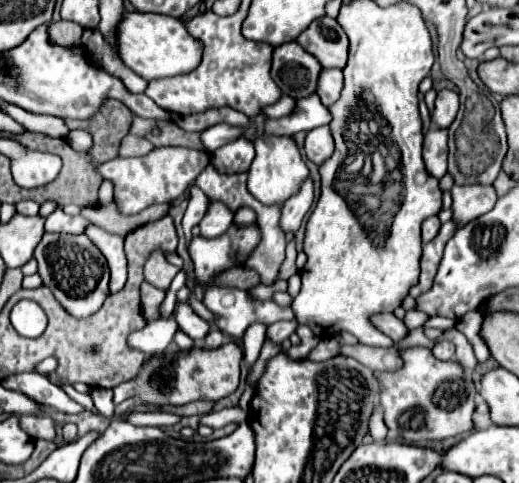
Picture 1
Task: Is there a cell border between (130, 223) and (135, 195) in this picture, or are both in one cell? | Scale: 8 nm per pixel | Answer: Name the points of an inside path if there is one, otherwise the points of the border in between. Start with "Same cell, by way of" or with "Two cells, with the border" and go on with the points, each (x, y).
Two cells, with the border (113, 201), (117, 206), (117, 211), (124, 216), (139, 214), (142, 210), (154, 204), (170, 204)

